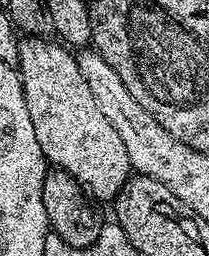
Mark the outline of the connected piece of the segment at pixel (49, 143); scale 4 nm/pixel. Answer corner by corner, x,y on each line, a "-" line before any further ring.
30,36
20,41
18,71
26,110
30,110
30,122
34,122
34,138
42,146
45,161
53,168
66,170
93,201
114,201
133,175
130,154
126,154
118,130
98,110
94,94
90,94
90,86
78,70
76,56
55,39

